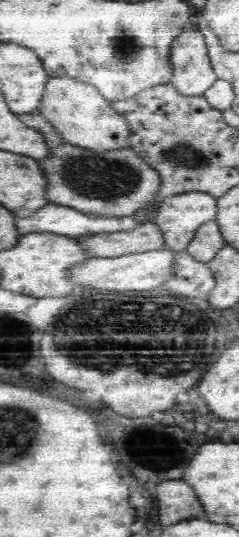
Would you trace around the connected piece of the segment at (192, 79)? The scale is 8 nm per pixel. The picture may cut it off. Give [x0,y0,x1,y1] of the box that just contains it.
[168,27,218,96]

